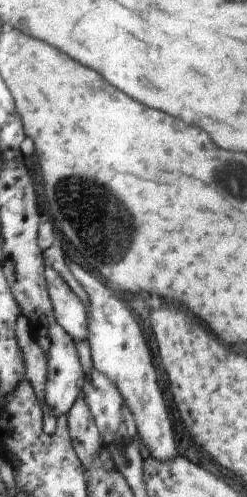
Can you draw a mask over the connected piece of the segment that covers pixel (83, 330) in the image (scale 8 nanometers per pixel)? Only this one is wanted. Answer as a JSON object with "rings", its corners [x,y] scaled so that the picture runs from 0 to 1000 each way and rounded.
{"rings":[[[182,533],[178,553],[231,652],[263,662],[304,692],[328,684],[352,686],[352,618],[206,533]]]}

